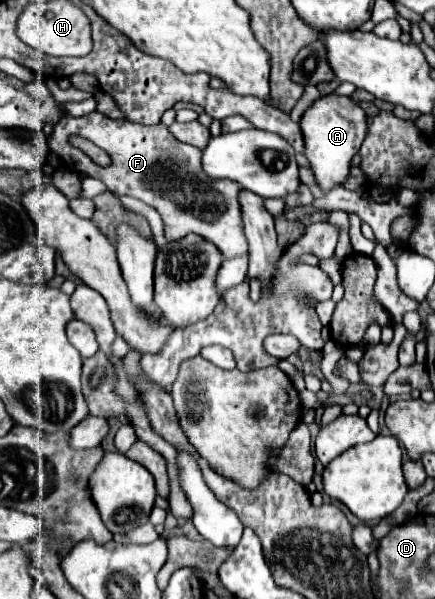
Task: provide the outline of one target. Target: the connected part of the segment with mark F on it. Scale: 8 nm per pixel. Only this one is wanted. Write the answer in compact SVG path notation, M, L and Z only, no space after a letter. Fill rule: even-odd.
M98 111L82 117L64 115L64 119L54 125L52 135L48 137L48 147L68 169L100 179L116 195L136 197L154 207L164 219L166 241L174 243L194 233L218 247L224 259L234 259L248 253L248 241L242 229L238 183L222 179L216 181L214 187L208 187L208 179L202 175L200 167L202 151L174 139L174 135L170 135L162 123L148 127L124 119L110 119ZM68 135L80 135L104 149L110 155L110 167L106 169L96 165L84 151L72 147L68 143Z

